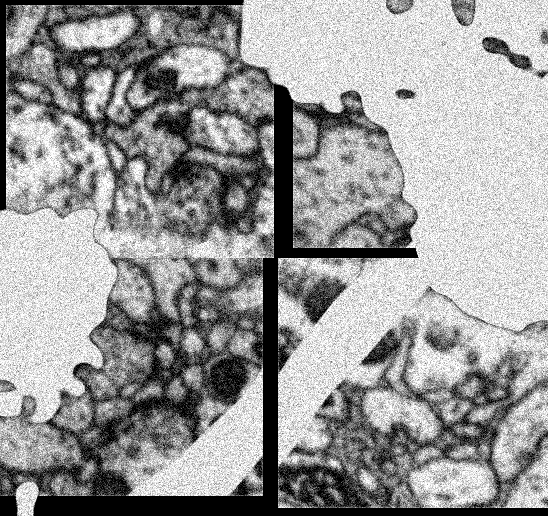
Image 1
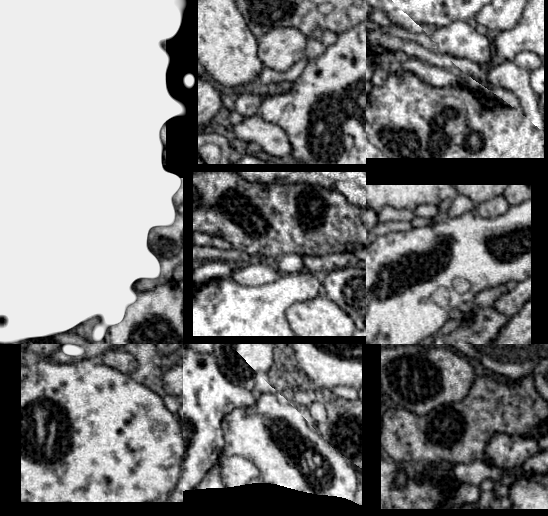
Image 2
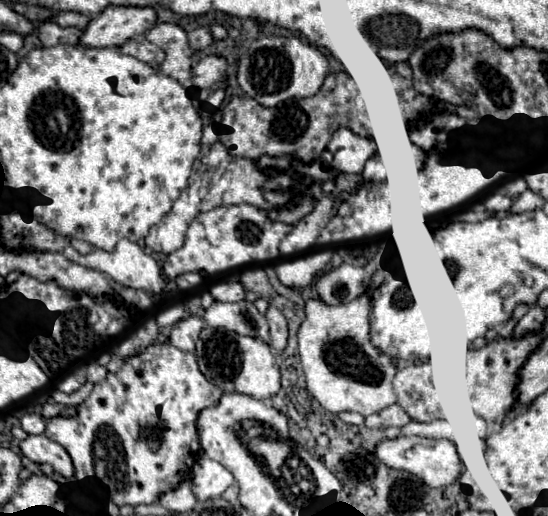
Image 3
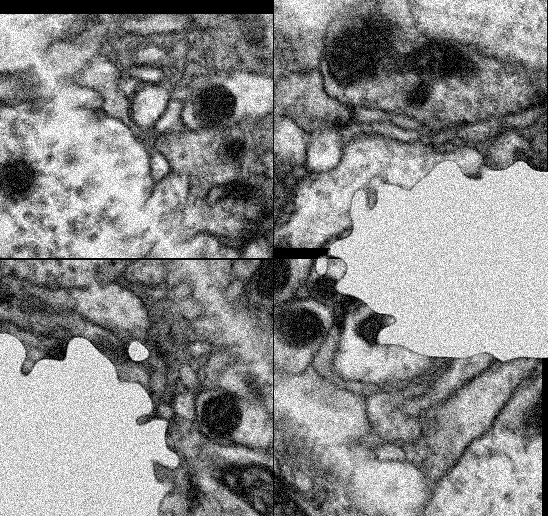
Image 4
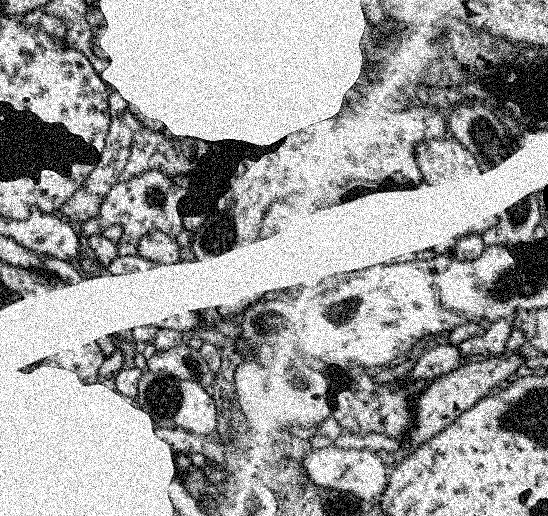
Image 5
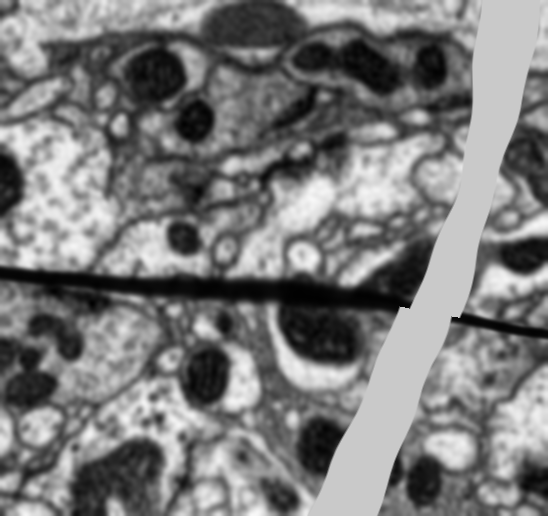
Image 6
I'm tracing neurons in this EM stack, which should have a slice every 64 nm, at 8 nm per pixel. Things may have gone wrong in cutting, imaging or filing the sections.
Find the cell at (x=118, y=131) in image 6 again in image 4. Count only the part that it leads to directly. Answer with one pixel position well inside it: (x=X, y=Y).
(x=170, y=123)

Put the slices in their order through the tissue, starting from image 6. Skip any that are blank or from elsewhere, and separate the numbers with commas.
6, 2, 3, 5, 4, 1

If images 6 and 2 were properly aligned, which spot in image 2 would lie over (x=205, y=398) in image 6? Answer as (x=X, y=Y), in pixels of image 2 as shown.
(x=240, y=376)

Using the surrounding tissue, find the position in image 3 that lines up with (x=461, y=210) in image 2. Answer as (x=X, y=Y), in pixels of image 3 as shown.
(x=528, y=206)

